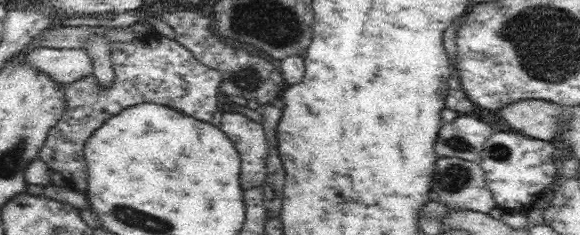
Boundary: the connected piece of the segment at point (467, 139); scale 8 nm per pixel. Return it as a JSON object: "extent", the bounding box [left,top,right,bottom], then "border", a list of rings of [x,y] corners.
{"extent":[434,114,494,161],"border":[[[460,114],[456,120],[442,126],[434,149],[439,157],[477,161],[484,143],[494,131],[472,114]]]}

